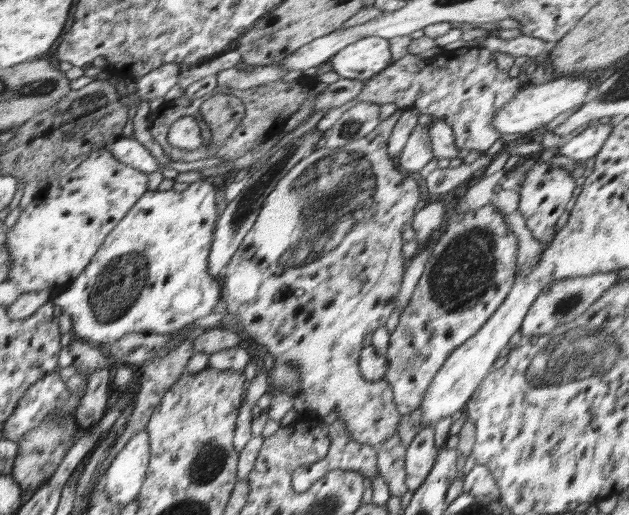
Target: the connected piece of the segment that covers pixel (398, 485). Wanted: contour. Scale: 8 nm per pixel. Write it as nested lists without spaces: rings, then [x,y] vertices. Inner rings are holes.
[[[395,434],[393,438],[389,438],[387,442],[379,444],[376,448],[379,475],[388,485],[390,494],[400,496],[401,498],[408,490],[405,487],[405,480],[407,479],[405,471],[405,446],[403,446],[398,434]]]

